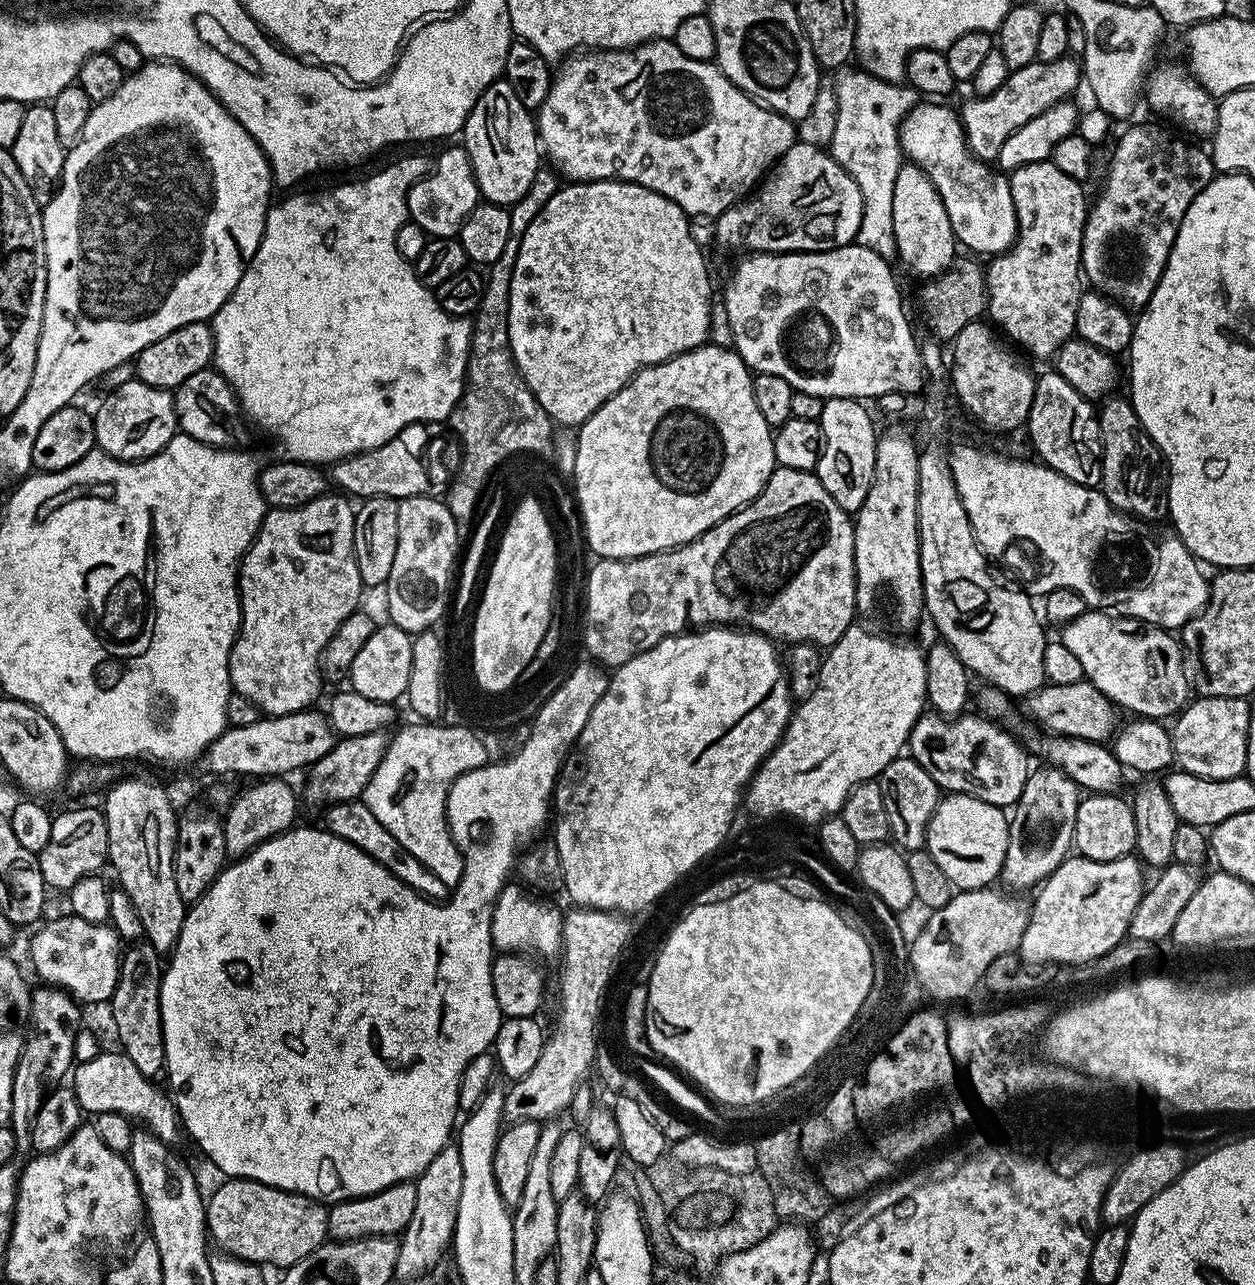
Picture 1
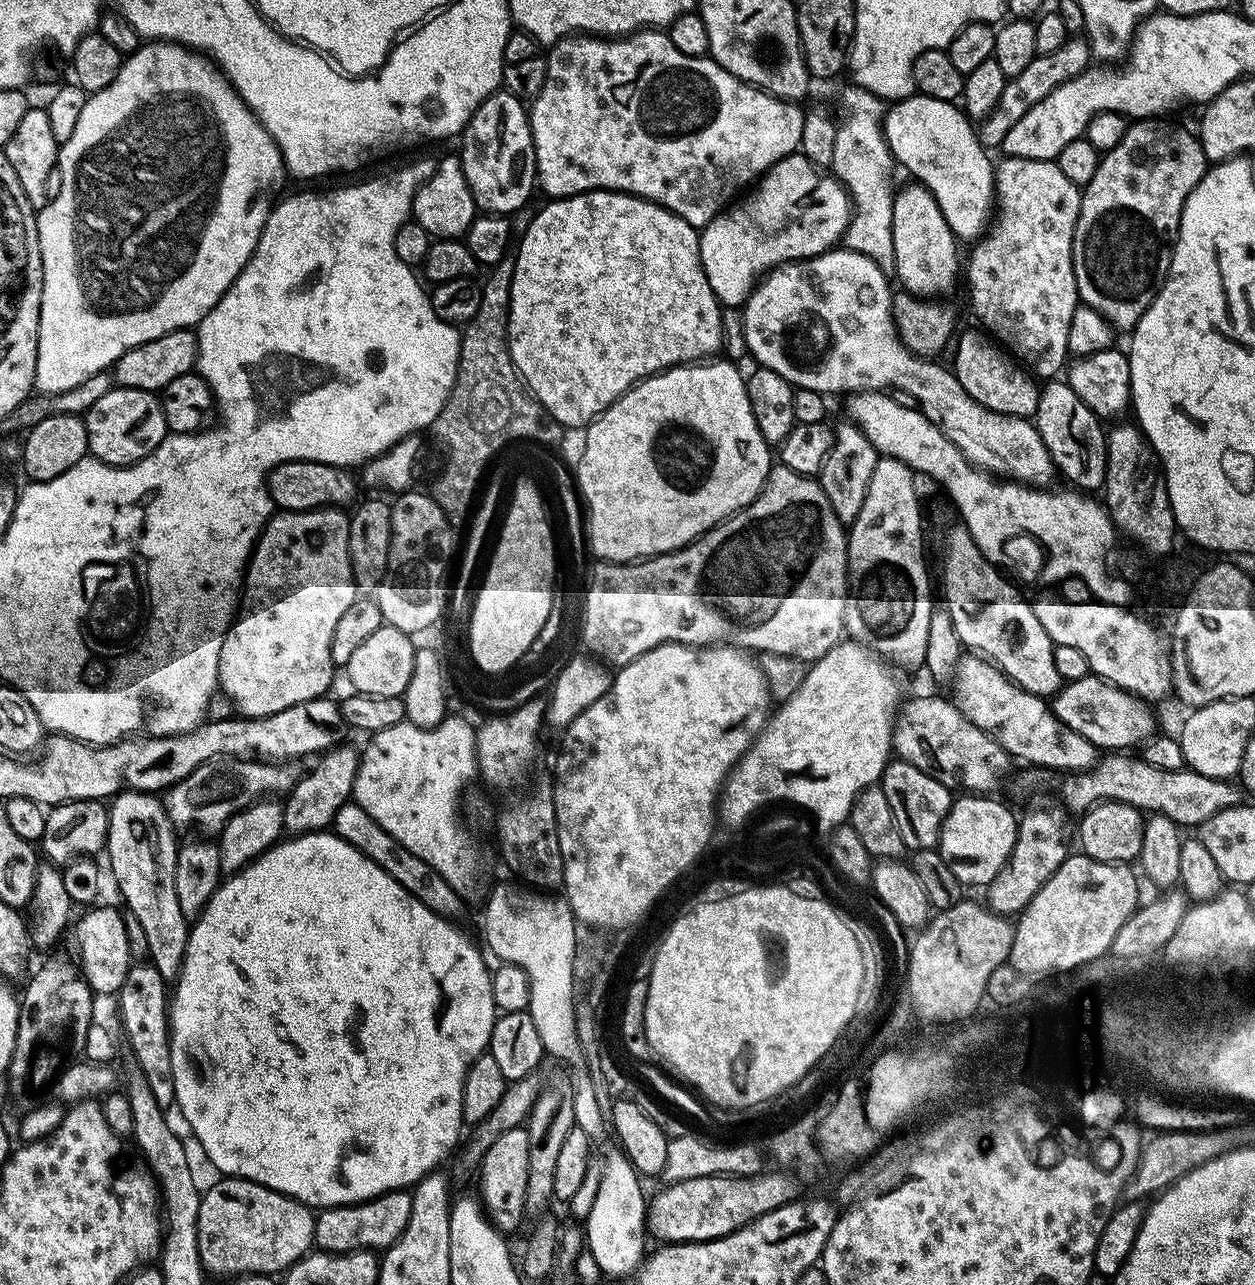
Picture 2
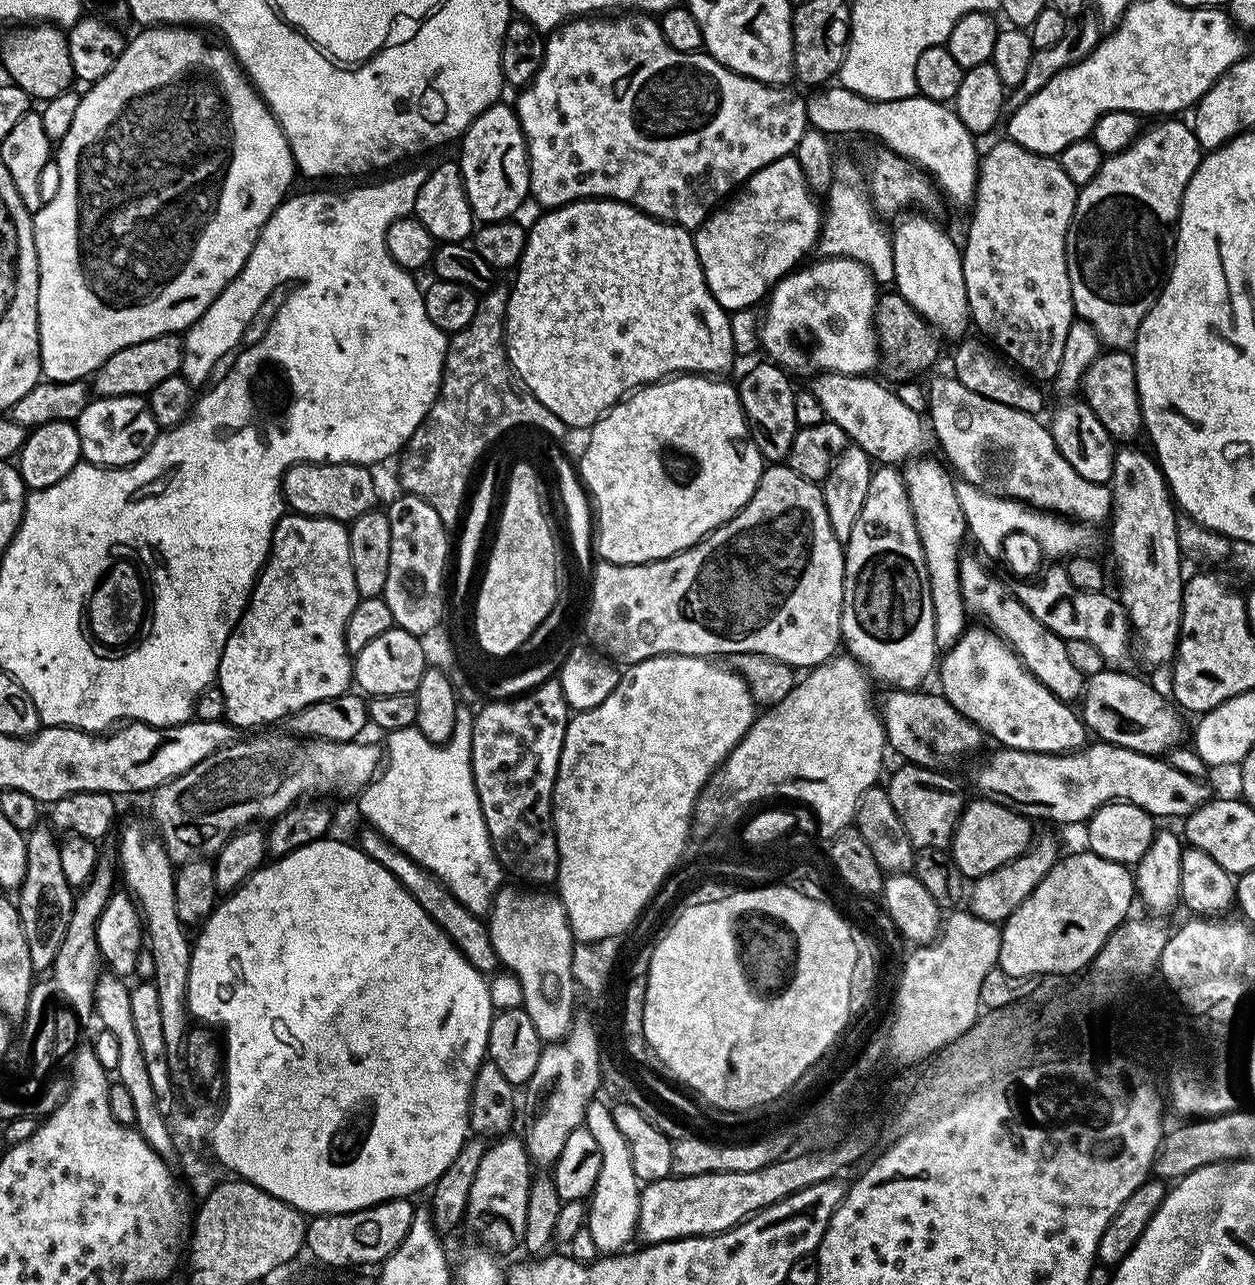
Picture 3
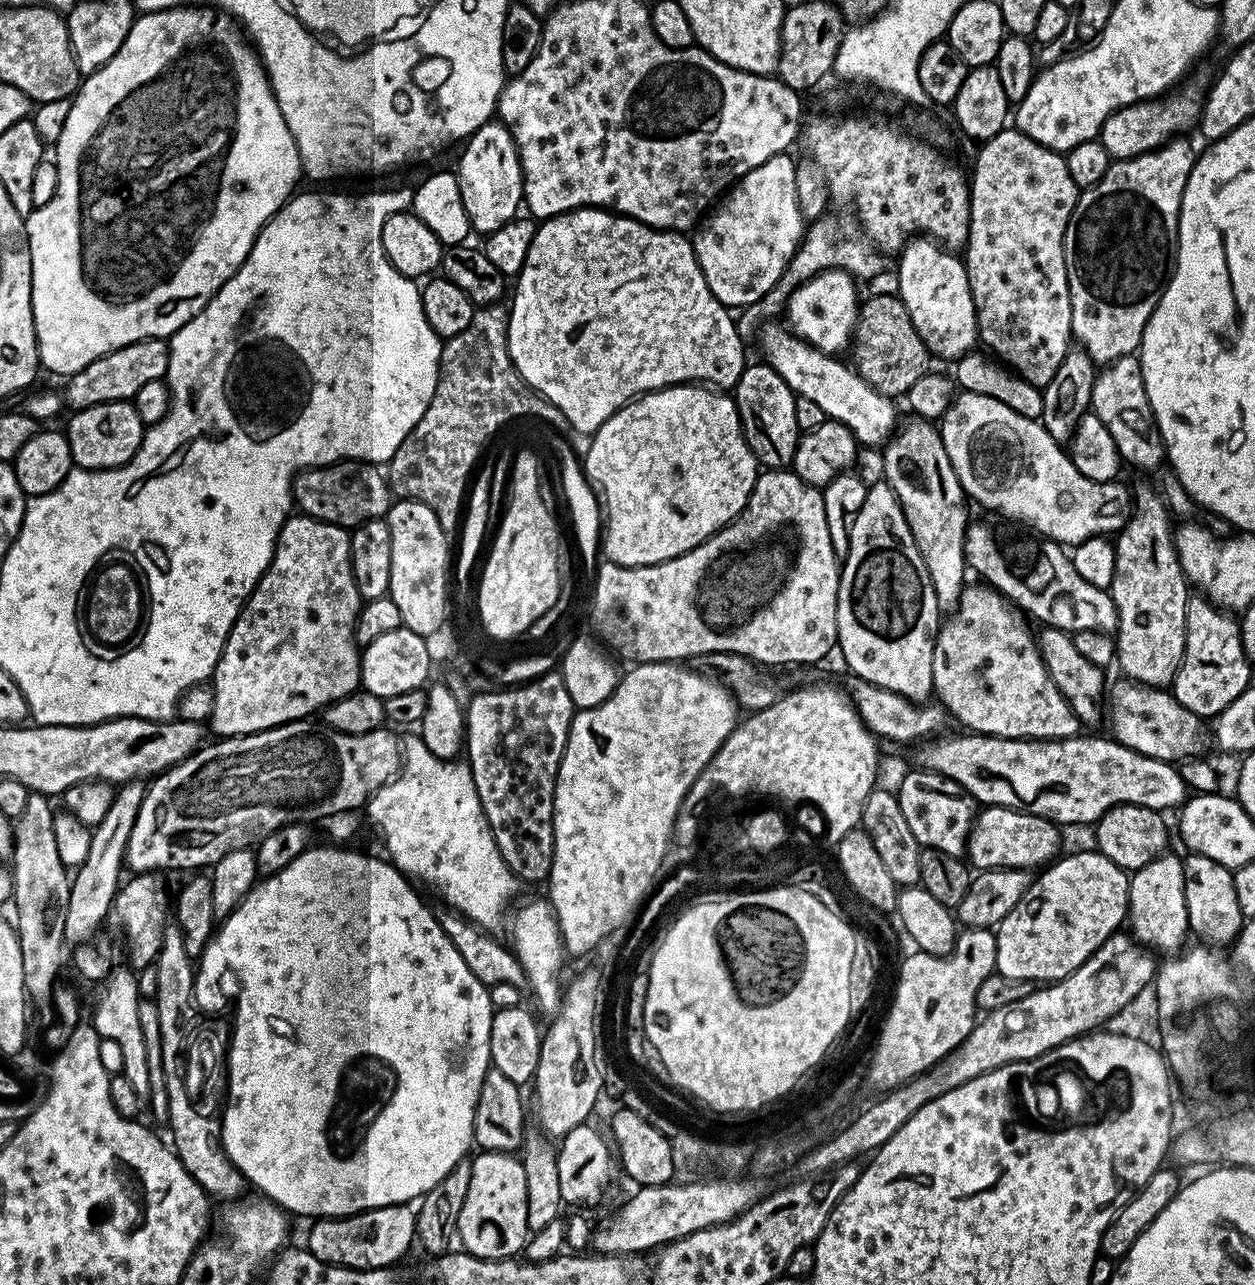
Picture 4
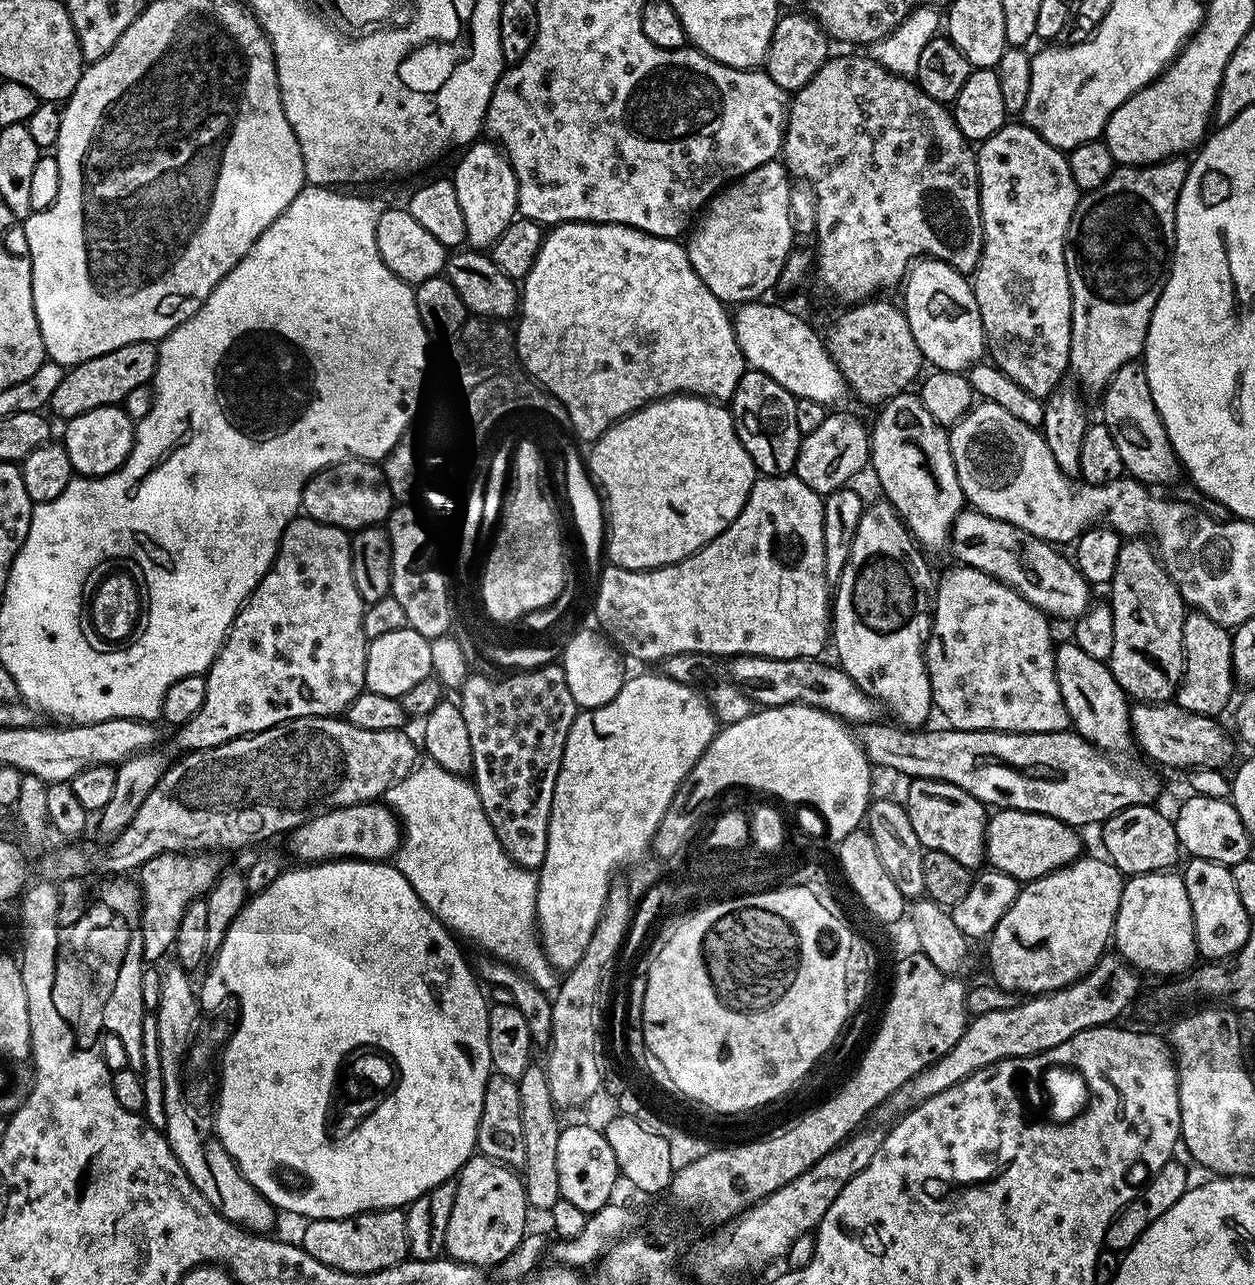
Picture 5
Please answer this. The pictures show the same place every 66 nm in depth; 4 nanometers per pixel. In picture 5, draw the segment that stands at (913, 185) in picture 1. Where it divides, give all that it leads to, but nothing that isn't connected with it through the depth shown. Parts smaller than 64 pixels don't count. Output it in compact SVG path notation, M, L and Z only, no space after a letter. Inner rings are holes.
M921 258L908 269L903 281L904 316L910 322L910 331L914 333L914 342L918 342L918 350L925 361L933 369L967 373L973 364L981 363L986 356L984 331L982 330L982 314L978 314L978 302L974 298L971 279L965 273L954 270L946 262L931 258Z

